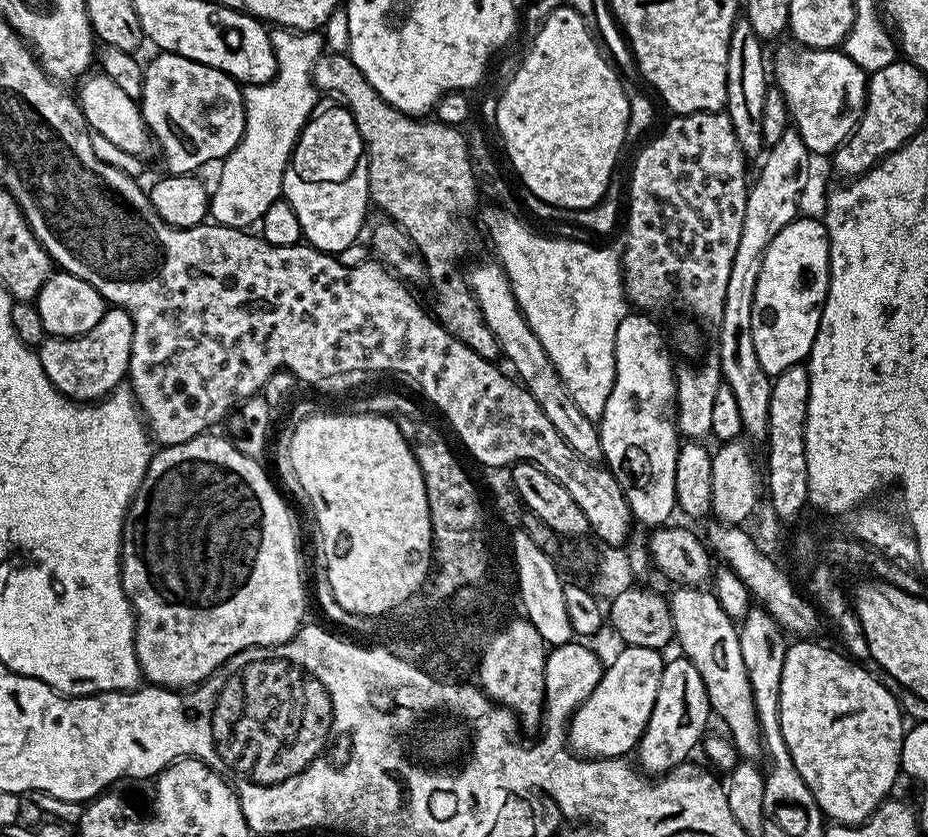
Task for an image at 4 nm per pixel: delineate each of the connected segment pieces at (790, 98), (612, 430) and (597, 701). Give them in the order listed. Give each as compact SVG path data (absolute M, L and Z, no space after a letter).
M784 48L776 56L775 87L782 90L791 123L809 153L816 158L831 157L836 149L848 141L848 135L856 128L860 115L864 113L868 76L859 68L861 65L842 50L792 48Z
M640 310L629 311L618 322L618 334L614 338L614 386L610 398L606 398L606 410L598 421L602 442L603 463L614 474L618 486L622 486L626 502L632 511L633 521L642 523L648 530L667 525L676 506L676 467L682 437L674 419L676 414L676 378L674 363L664 341L664 332L651 320L651 315Z
M621 647L621 652L612 660L612 665L605 667L600 674L600 681L594 686L590 698L576 708L576 713L568 722L568 743L573 752L585 758L624 758L628 751L640 743L642 734L650 722L654 710L654 698L658 698L658 686L662 678L665 657L655 648Z

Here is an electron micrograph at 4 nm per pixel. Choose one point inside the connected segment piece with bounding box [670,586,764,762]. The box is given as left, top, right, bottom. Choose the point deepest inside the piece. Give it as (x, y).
(710, 640)

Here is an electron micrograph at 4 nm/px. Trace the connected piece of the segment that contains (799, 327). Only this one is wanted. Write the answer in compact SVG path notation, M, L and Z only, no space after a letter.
M797 218L792 220L782 230L778 230L778 234L774 234L774 242L770 242L770 246L766 250L766 258L762 258L762 271L758 273L758 287L754 290L754 318L752 325L754 326L754 351L758 353L758 362L762 362L762 370L766 370L766 374L776 377L782 370L786 370L790 366L807 361L808 356L812 353L814 346L814 338L818 334L818 326L820 325L820 310L824 306L824 300L828 297L828 230L824 227L819 219L803 220Z

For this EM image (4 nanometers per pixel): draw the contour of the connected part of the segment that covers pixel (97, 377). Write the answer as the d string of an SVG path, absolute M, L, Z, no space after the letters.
M115 306L109 307L105 311L102 322L94 326L81 336L48 336L38 345L38 355L42 362L42 370L46 370L46 378L64 396L69 396L72 400L81 402L95 402L104 399L105 396L112 395L117 388L125 383L128 374L128 363L132 353L132 336L136 333L136 326L132 323L130 314L124 308Z

